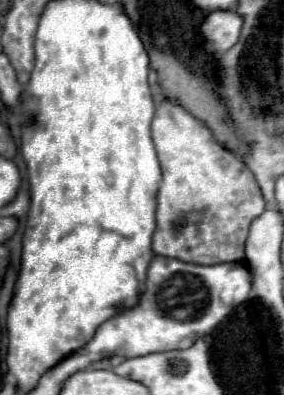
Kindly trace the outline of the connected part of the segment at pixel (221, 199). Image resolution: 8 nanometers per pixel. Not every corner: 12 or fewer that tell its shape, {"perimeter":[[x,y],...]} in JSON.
{"perimeter":[[159,103],[153,253],[243,261],[267,205],[241,157]]}

